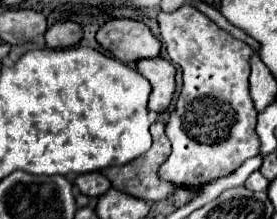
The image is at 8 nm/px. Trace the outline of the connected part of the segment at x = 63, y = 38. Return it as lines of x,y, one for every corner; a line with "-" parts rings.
65,21
65,23
55,23
47,33
45,33
45,43
51,49
61,49
61,47
73,47
81,41
83,31
77,23

